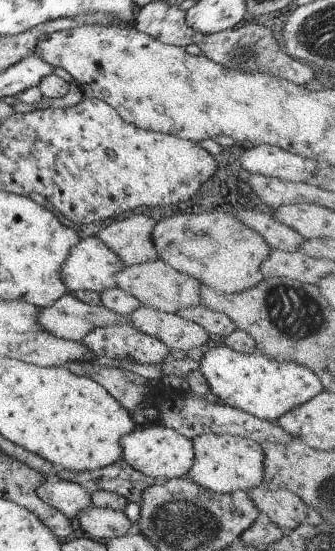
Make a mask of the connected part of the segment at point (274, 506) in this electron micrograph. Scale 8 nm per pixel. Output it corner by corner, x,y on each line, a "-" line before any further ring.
265,484
248,490
248,495
262,517
274,522
280,529
293,531
307,522
307,508
300,496
287,489
269,490

